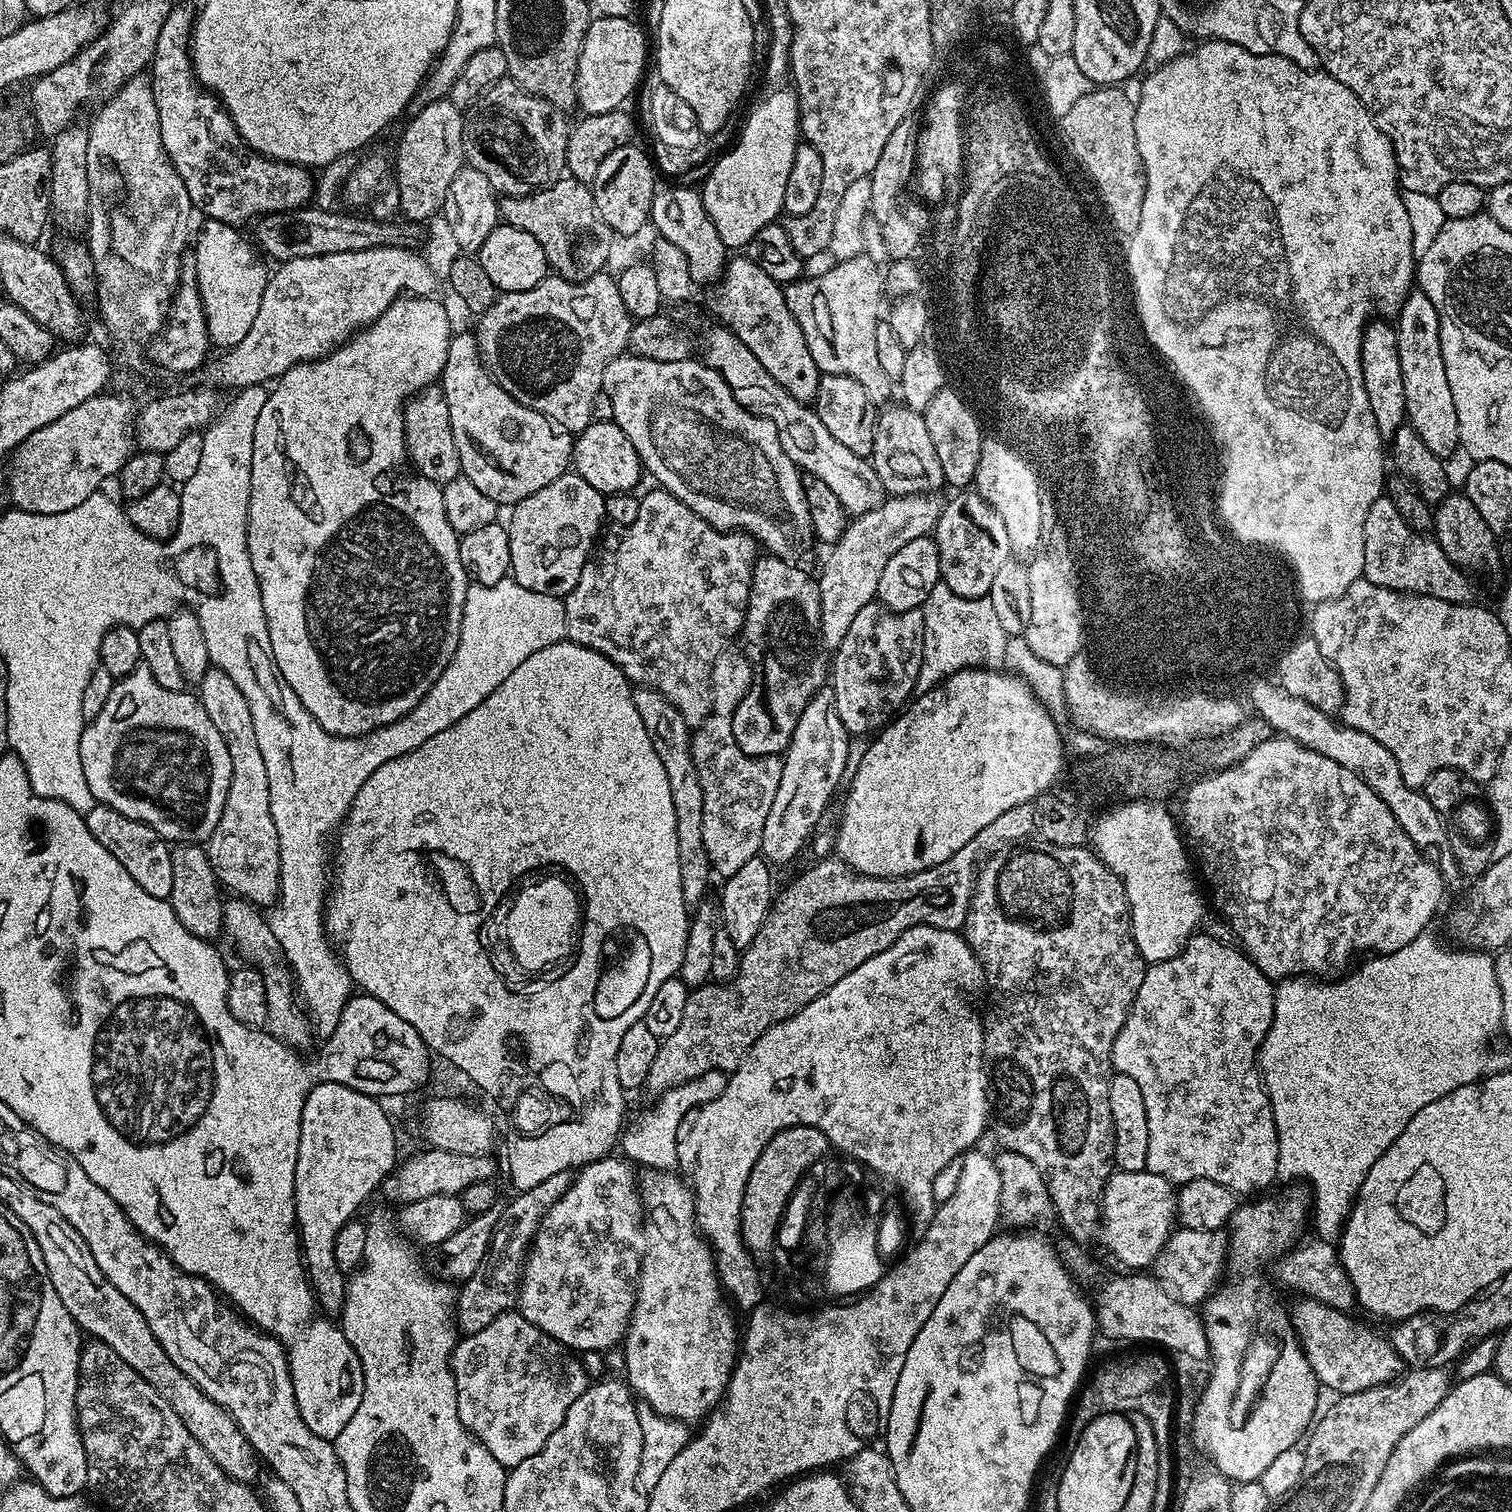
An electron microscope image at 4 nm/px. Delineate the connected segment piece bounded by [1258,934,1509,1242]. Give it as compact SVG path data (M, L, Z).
M1425 934L1414 938L1414 942L1410 942L1402 950L1372 954L1361 959L1364 961L1360 965L1357 963L1351 971L1344 974L1349 974L1349 976L1309 978L1303 974L1296 974L1275 985L1274 1018L1270 1022L1270 1030L1266 1034L1266 1038L1260 1043L1258 1067L1260 1079L1263 1080L1264 1089L1270 1098L1274 1126L1278 1134L1280 1157L1276 1175L1281 1181L1283 1179L1305 1180L1312 1187L1310 1224L1311 1227L1316 1227L1315 1235L1321 1240L1339 1241L1340 1234L1344 1230L1344 1223L1348 1221L1348 1212L1352 1208L1352 1202L1360 1192L1360 1187L1370 1166L1374 1166L1374 1162L1378 1162L1378 1158L1382 1158L1384 1151L1391 1146L1394 1138L1398 1138L1398 1134L1402 1134L1402 1130L1406 1130L1410 1118L1414 1118L1414 1114L1418 1114L1418 1110L1422 1110L1422 1106L1430 1106L1430 1102L1438 1102L1438 1098L1458 1090L1458 1086L1475 1084L1477 1080L1503 1072L1509 1067L1506 1053L1491 1052L1488 1049L1492 1044L1492 1039L1496 1035L1499 1037L1502 1032L1500 1027L1502 990L1498 990L1496 961L1484 950L1469 950L1463 946L1451 947L1447 948L1438 937Z

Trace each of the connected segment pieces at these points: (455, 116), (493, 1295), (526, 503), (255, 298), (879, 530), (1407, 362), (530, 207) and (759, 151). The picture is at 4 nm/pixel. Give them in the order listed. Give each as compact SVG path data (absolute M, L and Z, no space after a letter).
M448 98L424 104L421 109L400 136L396 162L394 158L394 179L401 195L403 219L428 222L443 209L446 190L450 190L454 174L465 167L462 142L465 113L455 108Z
M572 1172L553 1174L546 1182L538 1182L525 1192L516 1192L508 1205L500 1208L500 1221L492 1235L492 1244L488 1248L486 1258L470 1279L459 1285L456 1297L456 1327L464 1336L478 1334L478 1330L486 1330L494 1318L513 1311L520 1298L520 1278L524 1274L524 1263L528 1260L528 1252L532 1249L532 1239L545 1214L554 1202L570 1190L574 1176Z
M569 470L564 475L554 478L550 486L542 486L542 490L530 494L530 498L518 501L511 509L512 517L506 520L510 538L511 579L526 586L526 590L534 590L538 594L563 598L572 592L578 582L578 574L582 574L582 566L594 551L598 540L596 531L599 530L600 523L605 523L604 497L605 493L594 490L594 486L586 482L586 478Z
M205 219L203 223L200 232L197 231L194 236L196 285L202 298L208 339L220 350L227 350L242 342L250 331L250 325L258 315L258 306L262 306L270 268L260 261L261 253L254 247L253 241L247 236L248 241L235 225L210 219Z
M936 494L922 496L892 496L885 498L874 510L861 516L849 519L843 535L831 545L824 565L818 571L820 586L820 641L825 649L835 650L842 646L845 637L853 624L858 610L876 600L878 581L886 562L914 538L929 535L935 529L942 507L941 497Z
M1419 290L1408 293L1406 302L1400 308L1394 320L1396 341L1398 342L1398 362L1402 362L1402 386L1406 386L1407 423L1426 442L1429 450L1434 450L1441 458L1448 458L1452 451L1460 448L1458 434L1458 410L1454 410L1454 398L1450 395L1450 382L1446 382L1446 362L1442 362L1442 346L1440 345L1440 315L1434 310L1434 302L1426 298Z
M561 178L554 181L549 188L539 188L536 192L525 196L503 197L499 201L499 205L500 220L518 230L526 230L526 234L532 235L538 242L538 246L542 246L548 259L549 269L555 275L561 276L563 280L580 284L586 278L605 271L604 263L607 262L608 255L612 252L614 233L610 226L606 226L606 222L602 222L602 218L594 206L594 198L589 185L580 180Z
M791 87L776 88L765 100L752 108L740 141L717 162L704 180L702 195L706 214L718 229L718 235L729 250L743 249L762 230L784 212L786 178L794 166L794 150L801 143L800 104Z

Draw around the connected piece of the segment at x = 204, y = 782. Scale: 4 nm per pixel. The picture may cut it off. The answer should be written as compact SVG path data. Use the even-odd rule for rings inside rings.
M138 667L130 674L119 677L113 683L110 690L110 698L106 698L106 706L98 713L98 718L87 721L82 730L80 739L80 757L82 758L82 774L86 774L86 786L90 786L90 794L97 802L109 804L114 810L126 814L126 818L134 818L150 830L154 830L163 840L178 844L199 844L203 845L214 834L218 822L222 818L222 810L226 806L226 790L230 790L230 750L226 750L226 742L222 742L222 734L218 734L214 722L210 722L210 714L200 704L195 695L192 696L188 690L175 692L166 690L166 686L158 686L154 682L154 674L146 667Z

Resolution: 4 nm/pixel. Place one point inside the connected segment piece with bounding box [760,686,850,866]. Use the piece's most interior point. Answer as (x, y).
(814, 761)

